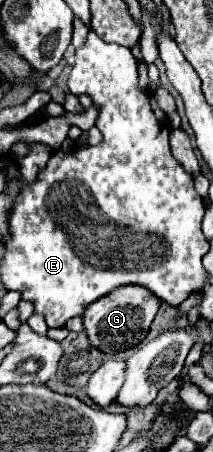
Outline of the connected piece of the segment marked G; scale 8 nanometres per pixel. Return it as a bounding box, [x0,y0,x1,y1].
[83,286,161,354]

